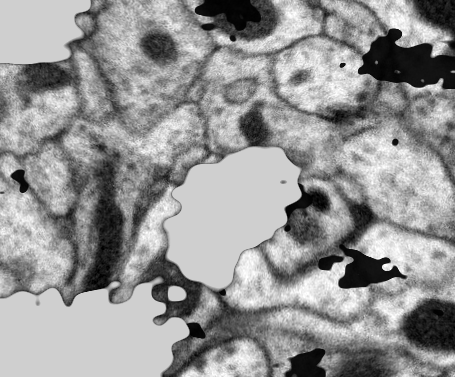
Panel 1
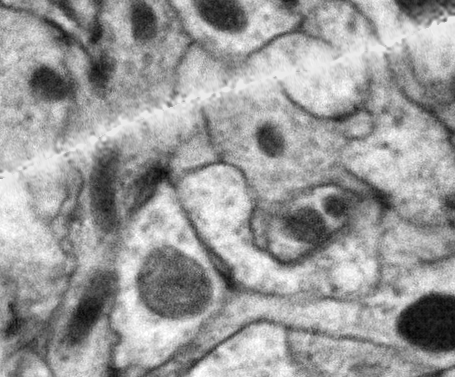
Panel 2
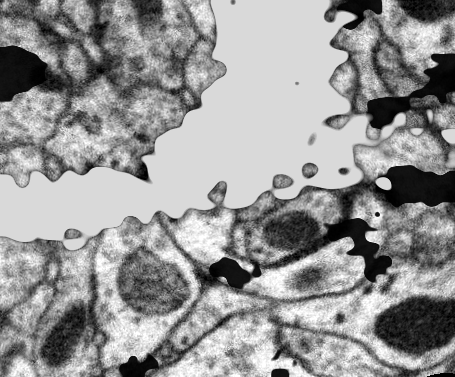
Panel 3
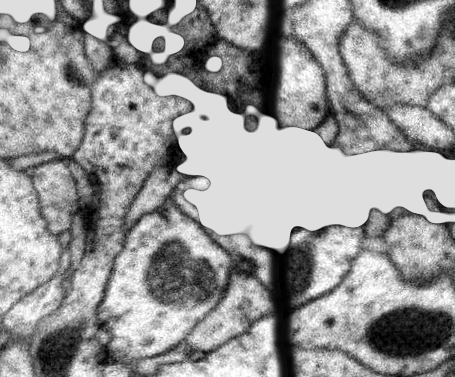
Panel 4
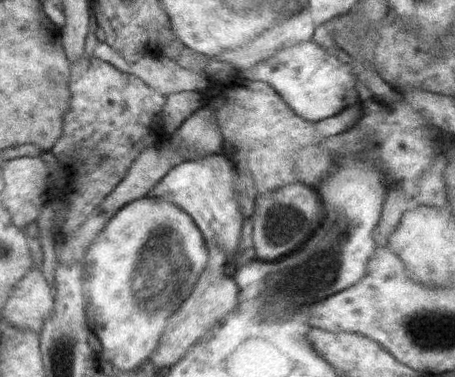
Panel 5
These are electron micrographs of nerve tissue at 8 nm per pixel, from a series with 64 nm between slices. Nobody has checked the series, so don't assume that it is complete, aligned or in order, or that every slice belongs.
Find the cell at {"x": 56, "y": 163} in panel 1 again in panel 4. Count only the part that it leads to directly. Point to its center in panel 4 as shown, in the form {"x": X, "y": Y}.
{"x": 56, "y": 191}

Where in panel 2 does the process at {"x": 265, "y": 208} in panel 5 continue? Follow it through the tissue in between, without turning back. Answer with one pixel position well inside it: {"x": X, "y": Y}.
{"x": 310, "y": 220}

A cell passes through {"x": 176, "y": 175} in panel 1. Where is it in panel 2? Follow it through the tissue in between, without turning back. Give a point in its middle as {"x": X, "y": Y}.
{"x": 200, "y": 152}

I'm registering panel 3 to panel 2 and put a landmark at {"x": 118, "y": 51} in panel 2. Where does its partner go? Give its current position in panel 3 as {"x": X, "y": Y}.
{"x": 123, "y": 50}

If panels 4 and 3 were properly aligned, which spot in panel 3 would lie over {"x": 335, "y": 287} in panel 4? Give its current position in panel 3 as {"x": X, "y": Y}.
{"x": 354, "y": 282}

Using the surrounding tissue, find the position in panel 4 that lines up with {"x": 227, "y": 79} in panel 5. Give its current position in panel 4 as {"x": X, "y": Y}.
{"x": 255, "y": 76}

